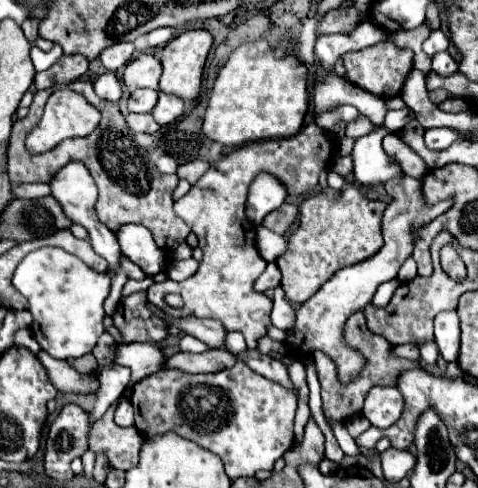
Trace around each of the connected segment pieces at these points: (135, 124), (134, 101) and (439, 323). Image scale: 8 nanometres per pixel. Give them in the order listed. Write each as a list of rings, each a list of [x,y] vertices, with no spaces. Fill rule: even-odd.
[[[128,114],[126,116],[126,122],[128,122],[128,128],[132,132],[148,132],[148,134],[154,134],[160,128],[156,124],[156,120],[152,118],[152,114]]]
[[[134,90],[128,98],[128,110],[130,112],[152,112],[158,102],[156,90]]]
[[[440,312],[434,318],[434,342],[446,362],[456,362],[458,358],[458,340],[460,340],[460,322],[458,314]]]

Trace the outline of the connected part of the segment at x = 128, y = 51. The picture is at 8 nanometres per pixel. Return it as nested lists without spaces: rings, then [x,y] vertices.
[[[118,42],[118,44],[112,44],[110,48],[102,50],[98,58],[106,70],[116,72],[118,68],[126,66],[134,58],[134,54],[136,54],[136,48],[132,42]]]

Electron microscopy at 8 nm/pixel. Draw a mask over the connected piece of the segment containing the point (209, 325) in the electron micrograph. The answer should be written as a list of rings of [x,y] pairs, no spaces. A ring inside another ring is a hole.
[[[162,316],[172,326],[182,328],[186,334],[196,336],[202,340],[208,348],[220,348],[226,350],[226,328],[218,320],[170,320],[170,316]]]

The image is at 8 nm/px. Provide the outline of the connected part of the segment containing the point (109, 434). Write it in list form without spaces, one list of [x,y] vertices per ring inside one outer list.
[[[114,402],[106,416],[98,420],[98,424],[92,424],[88,442],[90,450],[96,454],[106,454],[108,462],[116,470],[130,470],[138,464],[140,446],[144,442],[142,432],[138,428],[118,428],[114,424],[114,410],[118,402]]]

